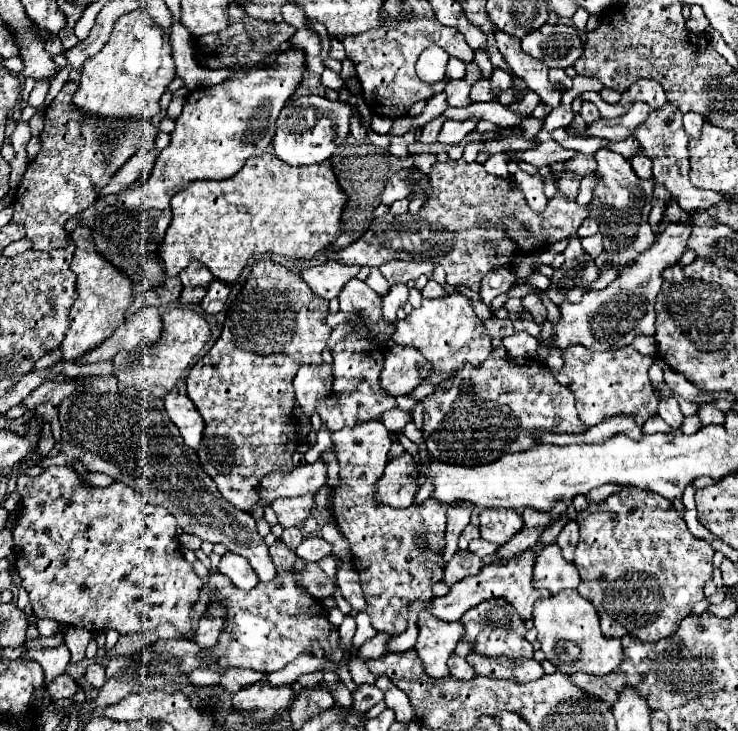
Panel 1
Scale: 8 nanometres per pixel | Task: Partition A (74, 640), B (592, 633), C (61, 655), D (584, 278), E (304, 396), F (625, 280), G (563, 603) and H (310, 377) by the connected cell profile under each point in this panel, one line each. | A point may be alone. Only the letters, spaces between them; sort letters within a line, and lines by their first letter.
A
B G
C
D
E H
F

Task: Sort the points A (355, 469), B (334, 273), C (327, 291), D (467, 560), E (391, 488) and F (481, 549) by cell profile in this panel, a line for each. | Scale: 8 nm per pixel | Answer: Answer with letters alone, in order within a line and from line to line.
A
B C
D
E
F

